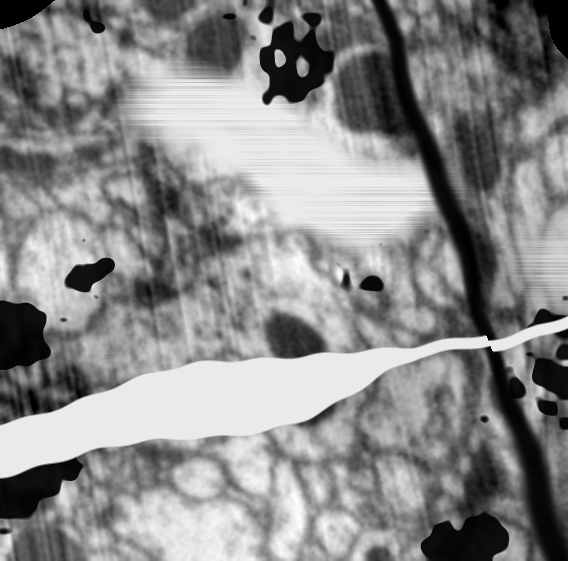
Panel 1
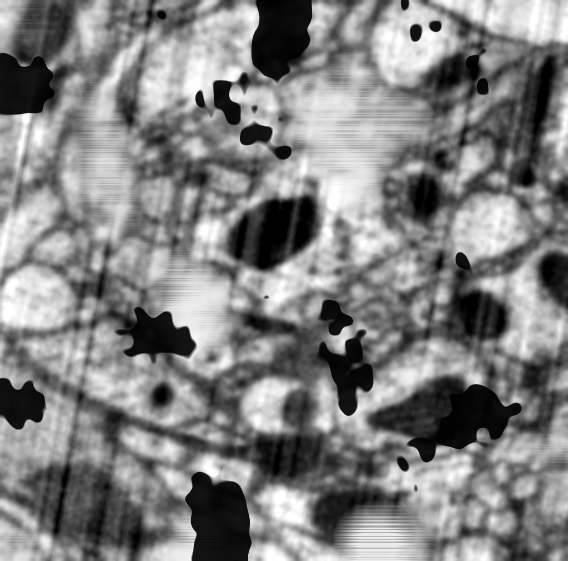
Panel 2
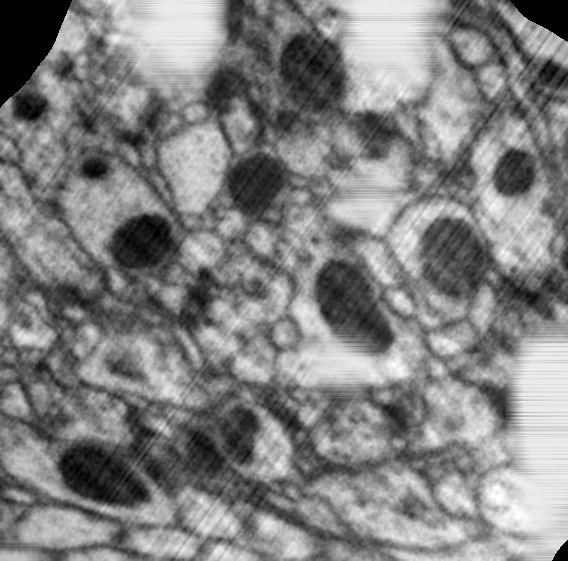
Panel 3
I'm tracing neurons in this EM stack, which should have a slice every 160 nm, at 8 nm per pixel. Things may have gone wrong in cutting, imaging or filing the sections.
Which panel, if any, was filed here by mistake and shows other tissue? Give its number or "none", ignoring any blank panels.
none

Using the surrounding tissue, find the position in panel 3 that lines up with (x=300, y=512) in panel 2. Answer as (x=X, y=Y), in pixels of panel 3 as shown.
(x=160, y=503)

